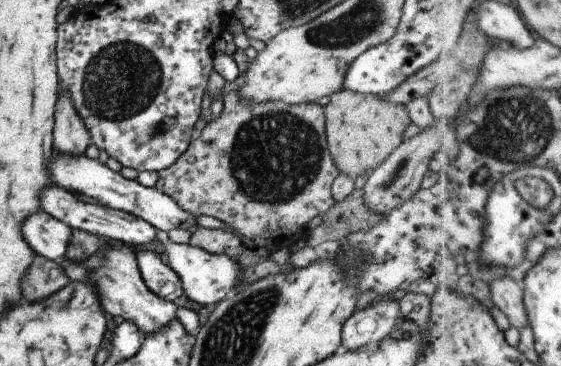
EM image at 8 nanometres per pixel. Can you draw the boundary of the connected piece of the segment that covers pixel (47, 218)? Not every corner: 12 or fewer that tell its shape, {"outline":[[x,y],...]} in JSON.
{"outline":[[41,209],[21,228],[27,246],[58,262],[69,227]]}

